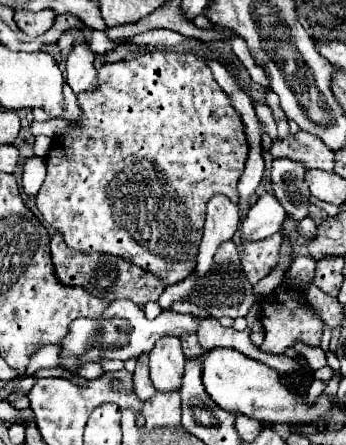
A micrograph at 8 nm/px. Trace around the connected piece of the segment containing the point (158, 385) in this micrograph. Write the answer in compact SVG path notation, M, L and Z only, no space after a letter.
M161 337L161 341L157 341L157 345L151 349L149 359L149 371L155 389L173 391L181 387L185 357L181 351L179 337Z

